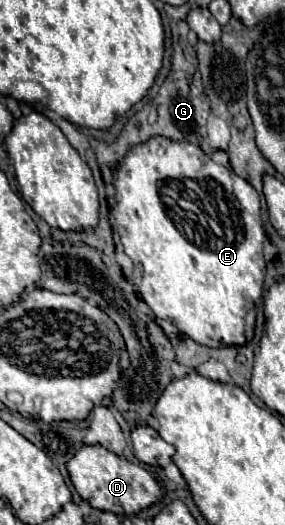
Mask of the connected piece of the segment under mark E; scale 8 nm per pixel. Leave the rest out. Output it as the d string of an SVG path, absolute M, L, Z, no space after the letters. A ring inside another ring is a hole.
M154 136L134 146L118 164L114 186L118 200L112 212L114 224L120 232L124 252L134 260L132 278L156 318L174 322L182 334L210 348L250 342L266 272L262 254L266 234L260 220L260 198L252 184L226 166L212 162L194 144Z

